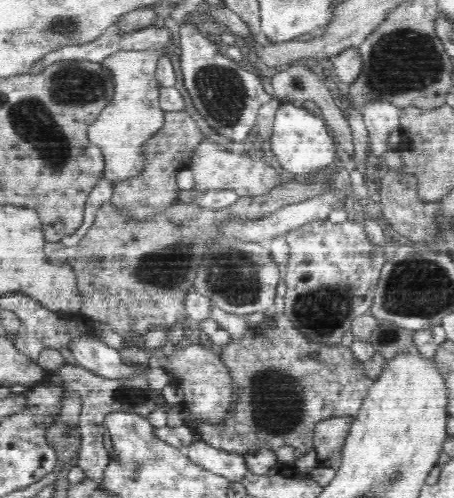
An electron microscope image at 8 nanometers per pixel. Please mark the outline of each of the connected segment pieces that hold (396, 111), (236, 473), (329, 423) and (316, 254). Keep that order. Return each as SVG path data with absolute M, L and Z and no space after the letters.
M368 101L364 106L363 106L363 108L362 108L362 114L363 114L363 120L364 120L364 124L365 124L365 126L366 126L366 129L368 130L368 136L369 136L369 144L370 144L370 150L368 151L368 153L369 153L369 163L375 163L375 166L377 167L377 164L376 164L376 162L375 162L375 160L376 160L376 158L379 156L379 155L382 155L383 156L383 154L386 152L386 151L388 151L389 150L389 148L388 148L388 145L387 145L387 138L389 137L389 132L390 131L393 131L394 129L396 129L396 128L398 128L398 126L399 126L399 116L400 116L400 113L401 113L401 109L400 108L398 108L398 107L396 107L396 106L394 106L394 104L392 104L392 103L390 103L390 102L388 102L388 101Z
M203 440L188 444L184 451L190 460L210 472L225 476L230 482L242 480L248 471L244 454L214 448Z
M334 417L319 420L313 436L317 462L335 471L341 464L341 452L355 417Z
M350 218L344 226L321 219L284 234L290 247L289 260L282 266L282 283L287 287L284 313L300 333L317 344L340 345L354 320L372 309L382 268L390 257L384 248L370 242L362 227L360 222L350 222Z

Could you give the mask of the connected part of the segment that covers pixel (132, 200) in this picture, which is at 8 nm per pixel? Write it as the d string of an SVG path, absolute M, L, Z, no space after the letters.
M185 110L165 112L164 126L144 142L142 151L146 157L146 164L142 172L138 176L130 176L126 180L114 183L111 203L118 209L131 210L141 219L150 217L156 210L165 209L167 205L174 203L181 192L175 182L177 172L182 168L190 168L192 153L204 138L196 121Z

